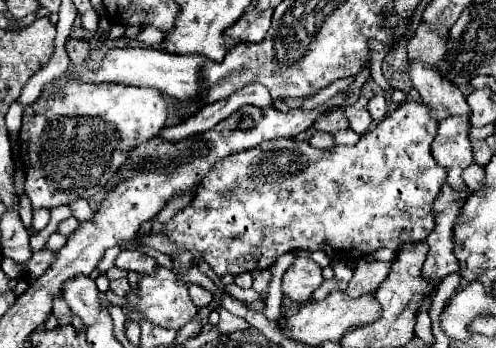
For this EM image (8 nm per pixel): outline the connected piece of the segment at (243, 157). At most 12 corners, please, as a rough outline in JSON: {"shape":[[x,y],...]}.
{"shape":[[404,101],[352,147],[274,139],[166,223],[218,277],[426,239],[446,167]]}

